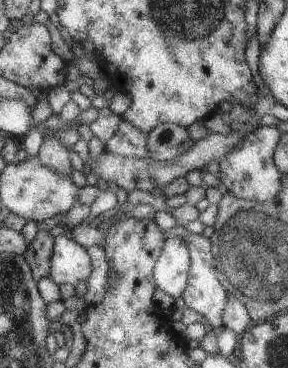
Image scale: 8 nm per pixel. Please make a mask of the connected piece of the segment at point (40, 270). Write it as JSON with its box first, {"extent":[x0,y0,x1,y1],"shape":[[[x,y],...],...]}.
{"extent":[25,230,55,283],"shape":[[[38,230],[25,251],[25,260],[30,266],[36,283],[50,273],[54,242],[55,237],[50,235],[50,231]]]}

